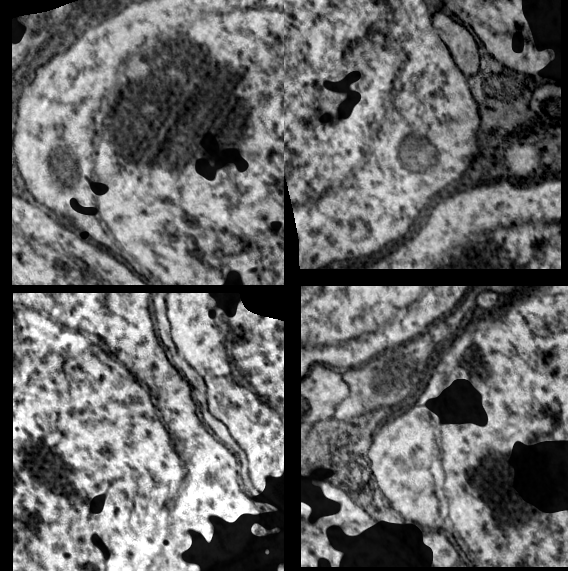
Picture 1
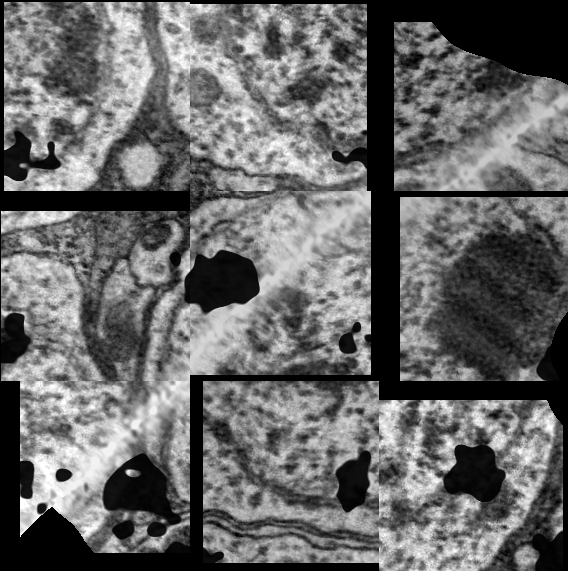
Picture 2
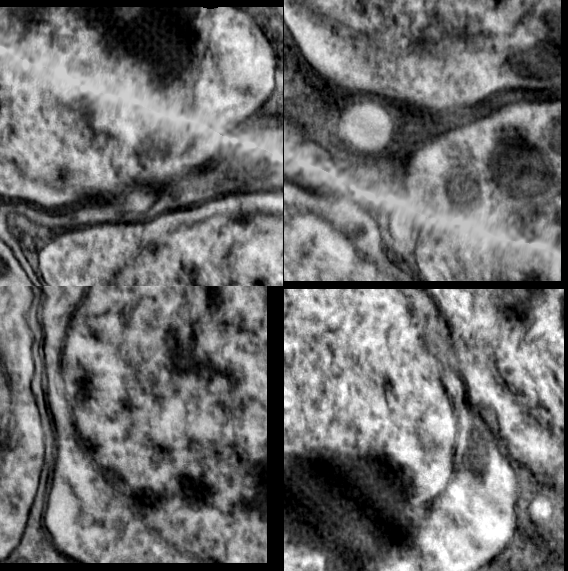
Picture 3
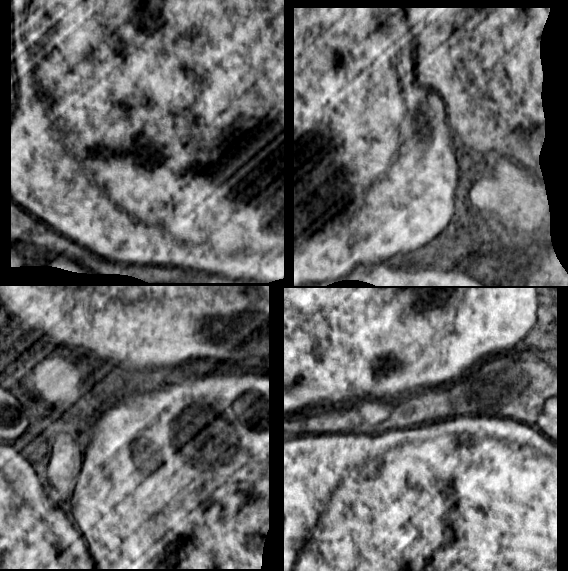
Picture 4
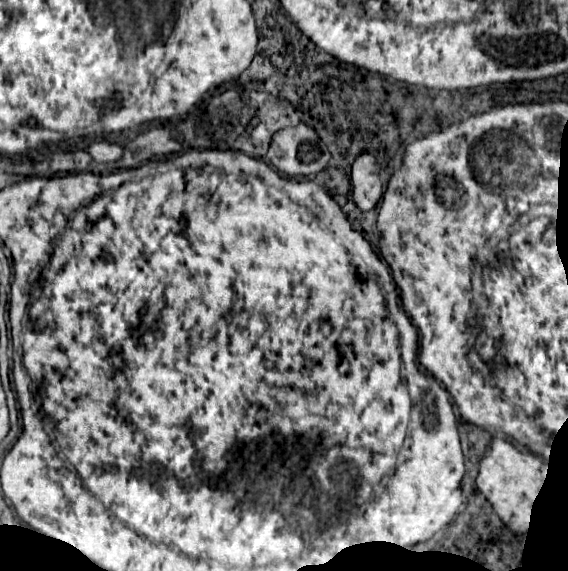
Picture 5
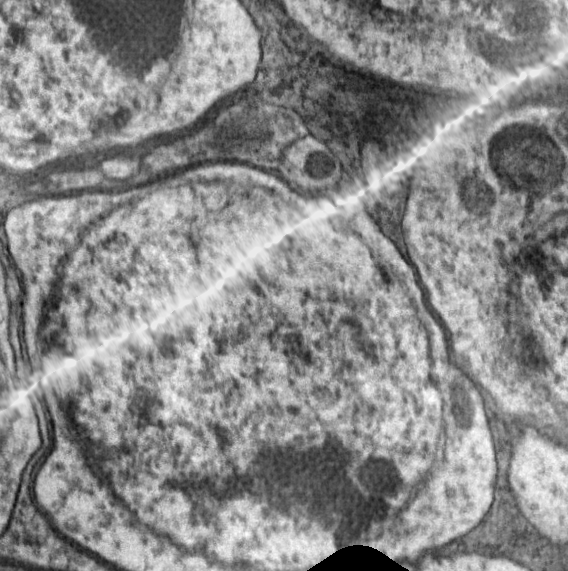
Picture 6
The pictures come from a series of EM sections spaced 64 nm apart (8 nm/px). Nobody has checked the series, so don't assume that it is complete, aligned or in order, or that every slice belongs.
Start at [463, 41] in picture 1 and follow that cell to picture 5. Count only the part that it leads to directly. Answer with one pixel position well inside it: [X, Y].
[368, 187]

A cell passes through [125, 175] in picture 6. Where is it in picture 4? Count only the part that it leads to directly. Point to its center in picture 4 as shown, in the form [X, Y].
[374, 414]

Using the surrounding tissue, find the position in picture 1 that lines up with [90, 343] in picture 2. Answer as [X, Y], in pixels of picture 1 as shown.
[418, 396]

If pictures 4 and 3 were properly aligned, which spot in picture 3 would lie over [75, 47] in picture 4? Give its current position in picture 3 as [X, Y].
[111, 395]

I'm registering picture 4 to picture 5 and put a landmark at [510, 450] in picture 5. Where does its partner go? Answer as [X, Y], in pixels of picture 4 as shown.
[505, 163]

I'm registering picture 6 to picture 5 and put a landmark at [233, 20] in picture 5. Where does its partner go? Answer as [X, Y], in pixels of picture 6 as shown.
[237, 34]

